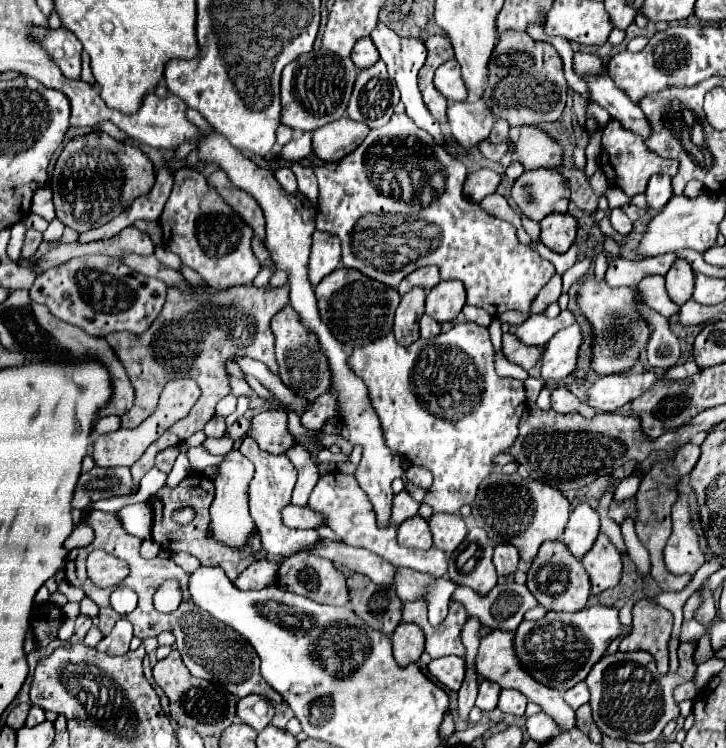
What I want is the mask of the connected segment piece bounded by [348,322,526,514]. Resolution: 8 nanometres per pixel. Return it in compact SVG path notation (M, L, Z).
M462 322L442 336L432 340L420 338L408 348L398 344L390 332L364 348L354 348L348 358L350 370L356 372L368 388L368 398L380 418L386 446L404 456L410 464L420 464L434 474L434 484L424 496L424 502L430 504L434 512L456 514L460 506L472 504L480 480L492 470L494 456L502 454L516 440L518 420L526 408L526 390L520 380L500 378L496 374L494 354L488 328Z

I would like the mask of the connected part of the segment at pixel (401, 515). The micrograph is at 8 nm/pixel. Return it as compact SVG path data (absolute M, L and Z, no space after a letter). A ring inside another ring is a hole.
M330 472L324 474L310 500L308 500L310 508L316 508L316 512L326 516L328 526L350 546L358 546L358 548L366 548L378 556L382 556L384 560L388 560L390 564L396 566L404 566L404 568L412 568L418 572L428 572L432 576L444 576L446 574L446 564L448 564L448 556L442 550L412 550L412 548L400 548L396 542L396 528L400 522L404 522L406 518L412 518L418 514L418 502L414 502L410 498L410 494L406 490L402 490L400 494L394 496L394 506L392 506L392 524L388 528L378 528L376 526L376 516L372 510L372 504L368 500L368 496L364 496L364 490L356 484L354 476L342 474L342 472Z

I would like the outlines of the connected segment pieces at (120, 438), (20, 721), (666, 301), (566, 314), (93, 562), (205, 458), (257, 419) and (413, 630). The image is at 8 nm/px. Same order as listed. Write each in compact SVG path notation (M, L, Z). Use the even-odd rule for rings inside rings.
M172 380L164 386L164 392L160 396L158 408L152 416L148 416L138 428L134 430L116 430L112 434L102 434L96 438L94 442L94 452L92 458L96 462L96 466L132 466L142 454L144 450L156 442L172 424L176 424L178 420L182 420L184 416L188 416L188 412L192 410L192 406L196 404L196 400L200 398L200 388L194 380Z
M18 704L16 708L12 708L12 712L6 718L6 726L14 728L14 730L20 730L24 726L24 722L26 722L28 710L30 710L30 704Z
M648 275L638 284L642 300L665 318L679 312L679 306L672 302L665 288L665 279L662 275Z
M562 310L556 318L546 316L530 316L514 334L526 346L544 346L548 340L560 330L574 324L574 314L570 310Z
M95 550L88 556L86 568L88 568L90 580L100 588L118 586L130 572L125 561L103 550Z
M204 446L190 448L190 450L188 450L188 458L190 458L190 468L196 470L196 472L204 472L204 468L216 466L218 462L222 462L222 456L210 454Z
M282 410L256 414L250 420L250 428L246 434L254 438L258 446L270 454L282 454L290 446L294 446L294 436L286 428L286 412Z
M400 624L392 634L394 658L400 666L408 666L410 662L418 662L424 652L424 632L416 624Z

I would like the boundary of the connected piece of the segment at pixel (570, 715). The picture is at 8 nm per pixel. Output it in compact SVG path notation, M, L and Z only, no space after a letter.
M494 628L488 636L482 638L480 642L480 652L476 656L476 670L486 678L486 680L492 680L496 684L500 684L502 688L514 688L518 692L522 692L528 700L536 702L542 706L542 710L552 716L556 720L556 724L560 726L562 732L570 730L576 726L576 716L574 716L574 710L564 702L564 698L560 696L560 692L552 690L552 688L546 688L544 684L536 682L520 664L518 656L516 656L516 650L514 650L514 634L508 632L508 630L500 630L500 628Z

